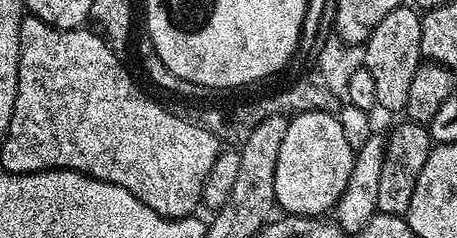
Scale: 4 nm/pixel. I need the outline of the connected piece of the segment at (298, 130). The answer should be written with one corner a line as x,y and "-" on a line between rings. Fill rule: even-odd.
331,110
293,114
287,120
274,169
275,206
289,215
320,217
331,212
348,187
353,154

